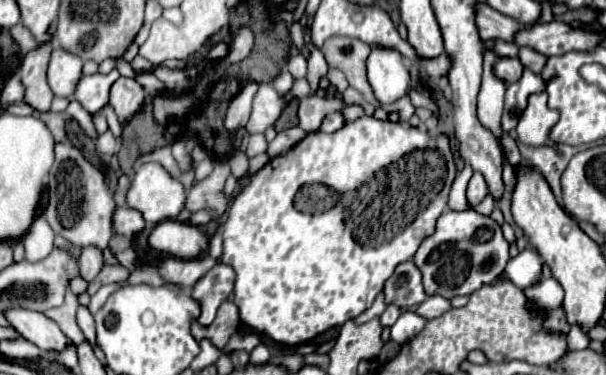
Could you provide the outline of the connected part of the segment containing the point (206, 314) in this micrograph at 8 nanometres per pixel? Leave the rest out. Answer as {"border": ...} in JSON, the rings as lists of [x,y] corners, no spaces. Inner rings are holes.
{"border":[[[217,264],[211,268],[195,286],[191,298],[199,302],[201,314],[199,314],[199,324],[201,326],[211,326],[217,314],[217,308],[227,296],[233,292],[235,286],[235,272],[227,264]]]}

